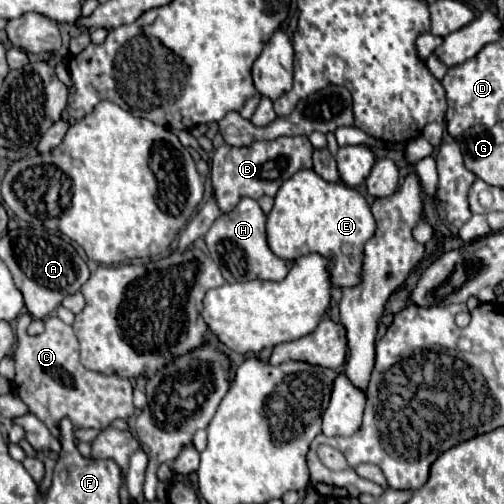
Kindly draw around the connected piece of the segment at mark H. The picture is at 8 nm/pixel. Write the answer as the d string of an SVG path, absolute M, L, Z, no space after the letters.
M243 198L229 214L221 214L211 226L211 230L205 234L205 242L215 264L219 264L223 270L229 270L235 282L255 278L279 282L289 272L287 264L269 250L265 236L265 214L259 204L251 198Z

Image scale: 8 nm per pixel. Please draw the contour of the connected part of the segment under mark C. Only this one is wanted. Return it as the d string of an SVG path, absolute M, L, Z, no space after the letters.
M27 316L17 318L17 350L15 350L15 378L13 392L27 404L49 432L59 438L59 424L63 418L73 422L73 430L107 428L115 418L129 418L135 412L133 388L127 378L117 374L99 374L87 370L79 360L79 340L69 324L51 316L45 320L45 332L39 336L27 334Z

